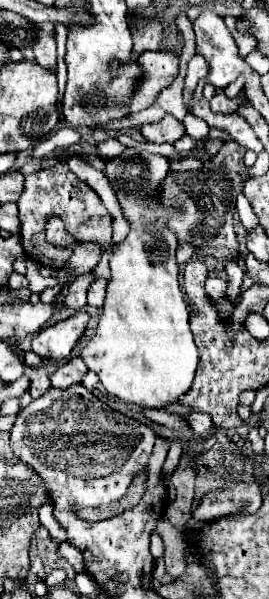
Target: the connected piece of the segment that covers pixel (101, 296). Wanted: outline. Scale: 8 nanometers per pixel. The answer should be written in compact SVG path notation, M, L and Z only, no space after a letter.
M99 278L90 287L87 293L87 304L102 308L106 294L106 280Z

